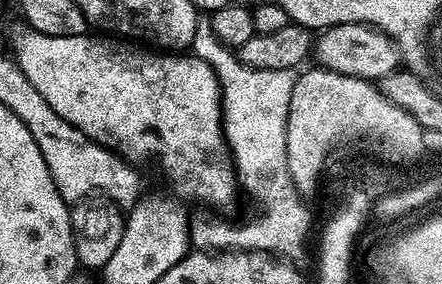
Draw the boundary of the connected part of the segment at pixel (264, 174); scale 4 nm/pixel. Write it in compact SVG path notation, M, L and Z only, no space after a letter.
M197 25L194 32L194 40L190 47L191 53L195 57L201 58L206 64L210 64L210 68L215 72L217 78L220 79L220 97L222 99L222 113L224 116L224 135L228 141L228 148L232 152L232 165L236 168L236 181L239 189L244 190L252 197L252 202L256 205L257 214L253 218L248 218L245 222L227 222L224 216L216 216L220 218L196 218L193 217L190 222L190 242L193 247L199 248L201 251L229 251L229 250L263 250L267 254L279 256L285 260L296 260L296 257L304 250L304 237L308 234L308 229L312 226L312 214L308 211L308 206L301 194L296 191L296 186L292 183L292 174L288 171L288 111L292 108L292 89L296 83L298 74L295 69L268 71L256 70L253 67L247 66L240 62L237 55L233 53L229 47L224 46L218 40L218 36L214 36L211 25Z

